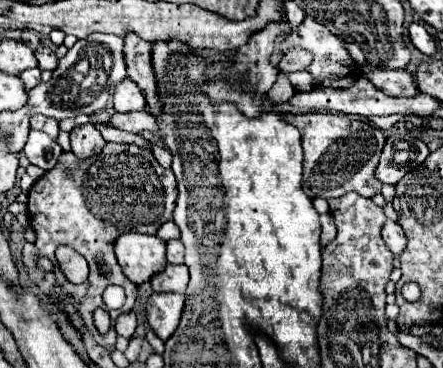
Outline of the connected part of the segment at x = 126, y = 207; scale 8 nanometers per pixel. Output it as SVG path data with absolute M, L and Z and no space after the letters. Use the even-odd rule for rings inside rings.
M108 142L104 150L96 156L90 156L86 160L78 160L72 152L62 152L58 164L48 170L40 180L34 182L34 186L28 192L28 216L30 226L36 232L36 248L44 258L48 258L54 264L54 276L56 286L60 288L58 294L48 294L50 302L66 314L64 302L72 304L82 318L88 332L94 336L94 340L104 346L106 350L112 350L116 344L116 330L110 328L106 336L98 334L98 330L92 324L92 312L96 308L104 308L106 304L102 300L102 292L110 284L120 284L126 290L126 302L120 310L108 310L112 322L124 314L130 312L138 290L136 284L132 284L120 270L116 256L114 256L114 242L124 232L140 232L140 234L156 234L156 230L172 218L174 204L178 196L178 186L172 170L162 168L154 154L146 148L138 148L134 144L112 144ZM70 170L72 174L66 174ZM60 244L66 244L74 248L78 254L82 254L90 264L90 276L84 284L76 286L68 282L60 266L54 258L54 252ZM94 256L104 256L110 268L108 276L102 276L98 272L98 264ZM60 296L60 298L54 298Z

